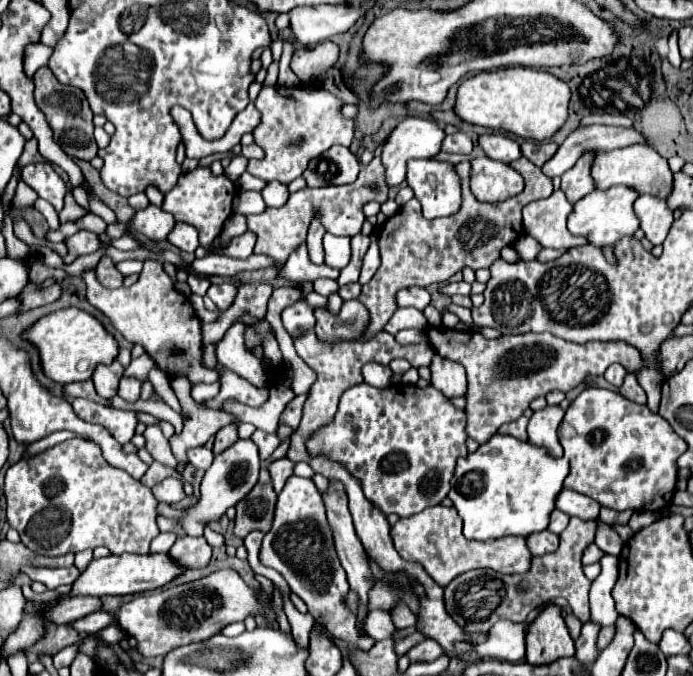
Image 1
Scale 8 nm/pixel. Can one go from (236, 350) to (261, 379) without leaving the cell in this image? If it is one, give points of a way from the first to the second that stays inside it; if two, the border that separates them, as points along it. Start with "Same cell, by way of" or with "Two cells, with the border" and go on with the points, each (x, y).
Same cell, by way of (246, 367)

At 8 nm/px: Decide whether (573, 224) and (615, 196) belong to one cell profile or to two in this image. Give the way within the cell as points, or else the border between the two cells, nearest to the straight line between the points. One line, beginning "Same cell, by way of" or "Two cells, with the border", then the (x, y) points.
Same cell, by way of (597, 213)

